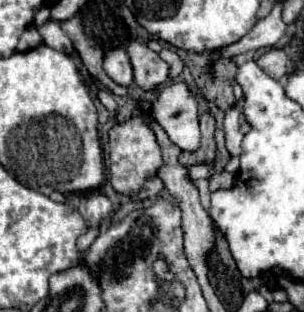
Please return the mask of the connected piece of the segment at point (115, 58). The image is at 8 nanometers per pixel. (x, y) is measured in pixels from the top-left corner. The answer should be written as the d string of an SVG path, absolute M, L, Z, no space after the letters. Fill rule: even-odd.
M123 48L107 50L103 56L103 68L121 86L129 86L133 82L133 68L129 66L129 58Z

